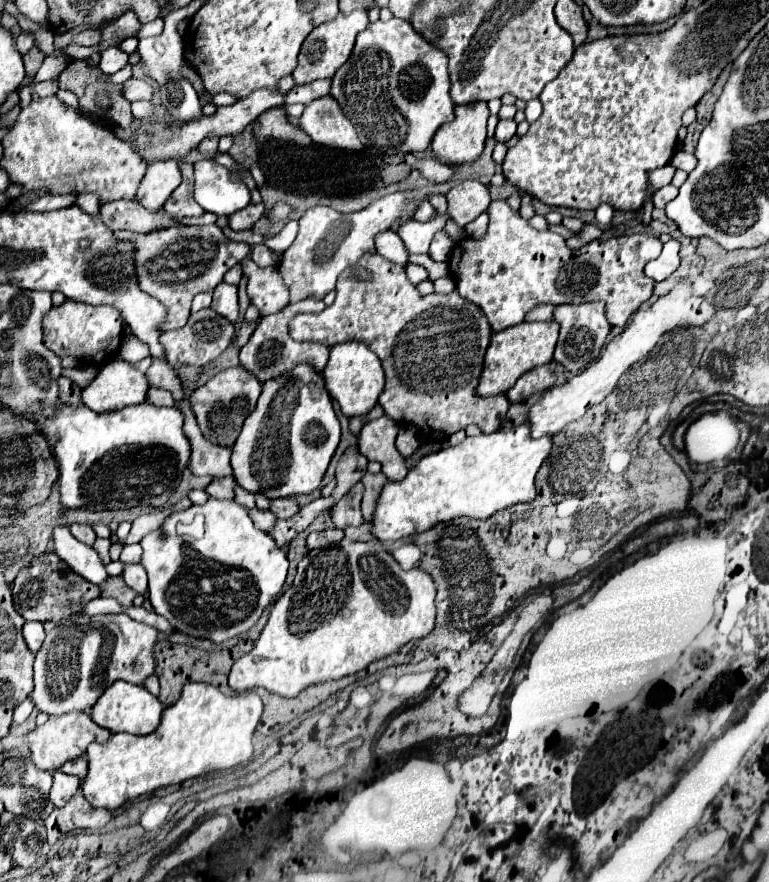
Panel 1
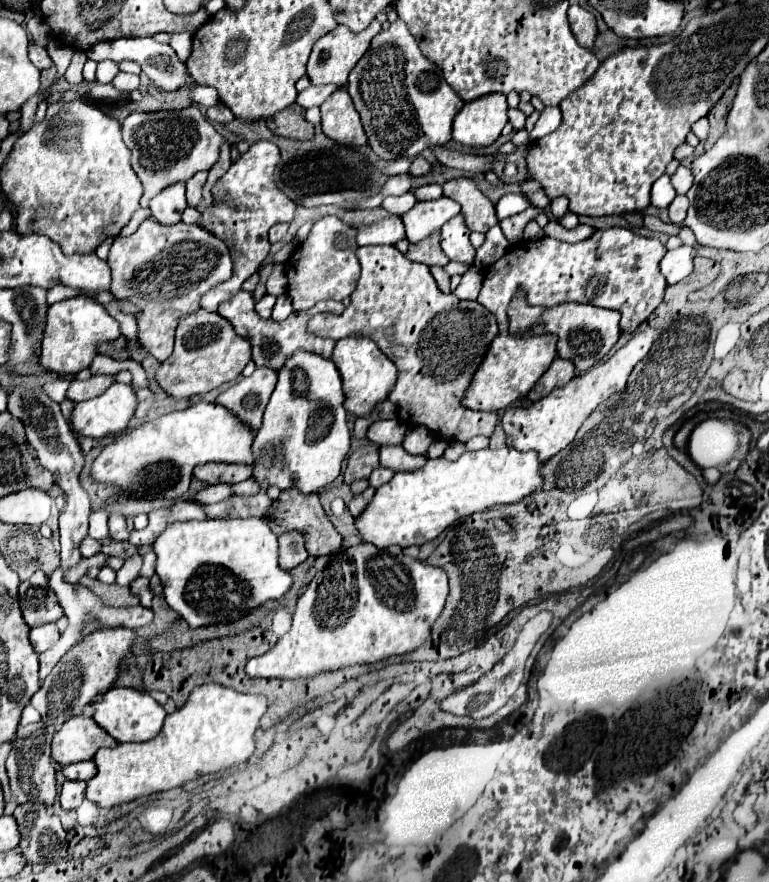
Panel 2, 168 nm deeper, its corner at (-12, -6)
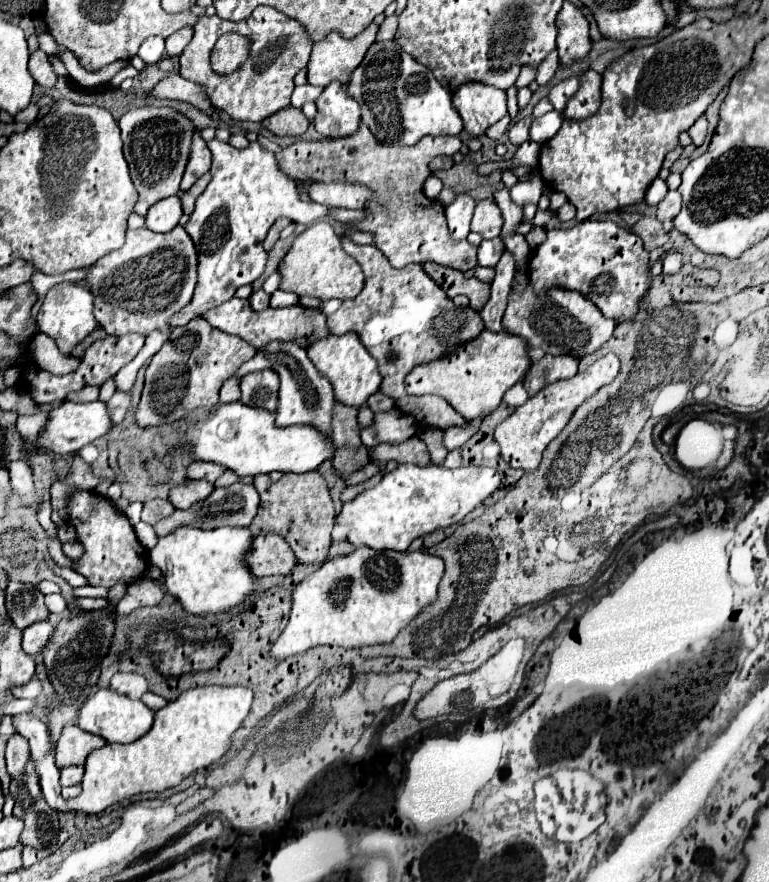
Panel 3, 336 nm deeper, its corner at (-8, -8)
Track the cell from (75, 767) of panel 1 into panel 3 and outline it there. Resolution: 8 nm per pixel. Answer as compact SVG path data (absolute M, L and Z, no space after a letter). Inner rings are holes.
M66 766L60 770L60 784L62 786L80 784L82 776L84 776L84 766Z

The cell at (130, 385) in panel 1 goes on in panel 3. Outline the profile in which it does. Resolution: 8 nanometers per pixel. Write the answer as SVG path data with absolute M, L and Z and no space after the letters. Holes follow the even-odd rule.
M94 400L94 402L86 402L86 404L76 404L76 402L64 402L60 408L50 412L50 422L48 428L40 434L40 438L36 442L26 442L24 446L28 450L32 450L32 446L40 446L40 448L48 448L56 454L68 454L68 452L78 452L82 446L106 436L112 428L112 420L110 420L110 410L106 402Z

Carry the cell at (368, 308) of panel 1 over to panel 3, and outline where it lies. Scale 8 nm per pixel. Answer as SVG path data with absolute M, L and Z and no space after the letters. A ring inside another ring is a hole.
M350 238L342 240L342 248L360 264L366 282L356 298L342 302L342 306L328 316L330 334L340 336L356 332L360 340L362 334L370 334L372 342L368 342L366 346L380 366L380 392L394 398L398 410L412 416L420 428L472 428L472 424L460 414L456 414L443 398L435 395L408 396L404 390L404 378L408 372L412 372L412 368L426 366L444 356L450 356L452 352L456 352L458 346L464 346L466 342L474 340L484 330L480 314L470 306L454 306L446 292L440 286L436 286L436 282L432 282L430 276L426 276L420 264L408 264L406 268L396 270L388 264L386 256L376 246L358 246Z

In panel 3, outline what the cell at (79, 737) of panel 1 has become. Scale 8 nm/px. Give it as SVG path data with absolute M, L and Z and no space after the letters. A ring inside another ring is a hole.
M68 724L64 726L60 740L56 742L56 766L64 768L84 764L88 754L96 748L102 748L104 744L106 744L104 738L82 730L78 724Z

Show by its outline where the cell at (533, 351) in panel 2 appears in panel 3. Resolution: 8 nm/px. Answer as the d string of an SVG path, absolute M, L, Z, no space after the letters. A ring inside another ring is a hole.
M484 330L476 340L468 342L460 352L440 360L440 364L428 364L424 368L414 368L406 380L406 392L416 396L436 394L444 398L458 414L466 420L488 416L494 412L506 390L522 382L532 366L528 342L522 336L512 336L506 332Z

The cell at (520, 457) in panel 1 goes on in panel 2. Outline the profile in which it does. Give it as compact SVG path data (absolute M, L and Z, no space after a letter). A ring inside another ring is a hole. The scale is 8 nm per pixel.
M512 446L500 450L464 452L456 462L446 458L428 460L420 470L396 472L394 478L380 486L364 512L356 516L354 526L364 542L378 548L424 544L434 540L458 518L472 516L496 504L514 504L534 492L542 482L542 464L534 452L518 452Z

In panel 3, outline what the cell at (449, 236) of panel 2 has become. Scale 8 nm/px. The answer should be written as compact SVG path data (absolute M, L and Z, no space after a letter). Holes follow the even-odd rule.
M468 194L456 196L456 200L444 210L448 220L448 232L452 240L466 240L470 232L470 220L472 220L472 208L476 202Z

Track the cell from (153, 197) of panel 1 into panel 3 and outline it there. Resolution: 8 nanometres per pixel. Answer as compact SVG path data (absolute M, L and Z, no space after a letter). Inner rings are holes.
M176 194L156 202L148 210L146 228L150 228L152 232L170 232L178 224L180 216L182 216L182 204L180 204L180 196Z

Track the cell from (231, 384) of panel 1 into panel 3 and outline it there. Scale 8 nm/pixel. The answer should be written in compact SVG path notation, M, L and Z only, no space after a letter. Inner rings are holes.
M268 370L250 372L240 382L242 396L240 402L252 408L262 408L272 412L276 408L276 390L278 390L278 376Z

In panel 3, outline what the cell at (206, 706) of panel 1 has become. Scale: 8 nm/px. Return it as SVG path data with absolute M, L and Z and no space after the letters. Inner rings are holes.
M202 686L188 692L182 692L174 702L168 702L162 710L154 716L154 726L148 734L144 734L140 740L132 744L106 744L100 750L94 750L84 768L86 774L82 778L82 794L66 802L72 812L84 812L84 814L98 814L104 808L122 802L124 798L130 798L134 794L142 792L164 792L168 788L178 786L184 778L190 774L208 768L210 764L218 762L226 752L230 752L232 746L232 734L242 726L244 718L248 716L252 704L252 690L240 688L240 686Z

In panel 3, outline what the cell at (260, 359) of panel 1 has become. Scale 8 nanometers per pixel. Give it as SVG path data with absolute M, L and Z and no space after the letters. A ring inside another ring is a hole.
M230 298L224 304L212 308L204 318L218 330L240 336L248 344L252 344L256 350L262 350L266 344L278 340L278 342L296 342L302 348L312 346L316 340L322 340L328 336L326 328L326 316L316 308L306 306L292 306L292 308L266 308L264 312L252 312L250 302L242 298Z

